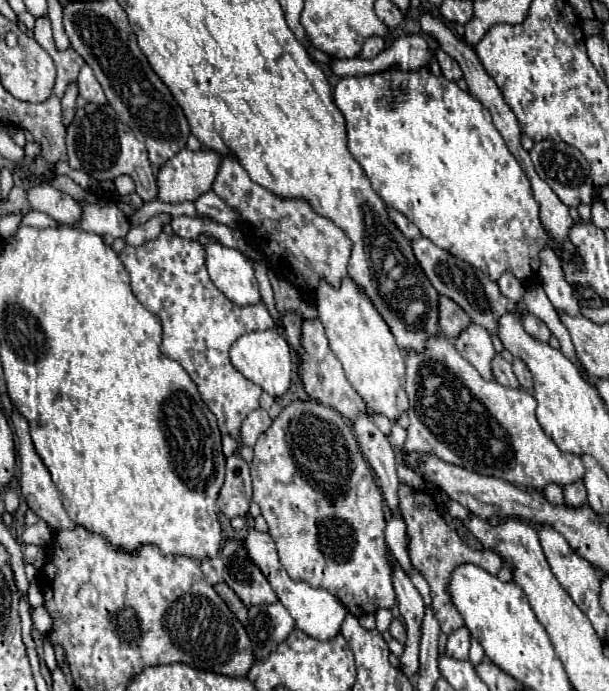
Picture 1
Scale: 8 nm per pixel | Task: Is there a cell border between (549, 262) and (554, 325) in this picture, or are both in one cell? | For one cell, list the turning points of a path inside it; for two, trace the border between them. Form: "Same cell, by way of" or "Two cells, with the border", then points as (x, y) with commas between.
Two cells, with the border (537, 282), (544, 288), (550, 303), (559, 312)

